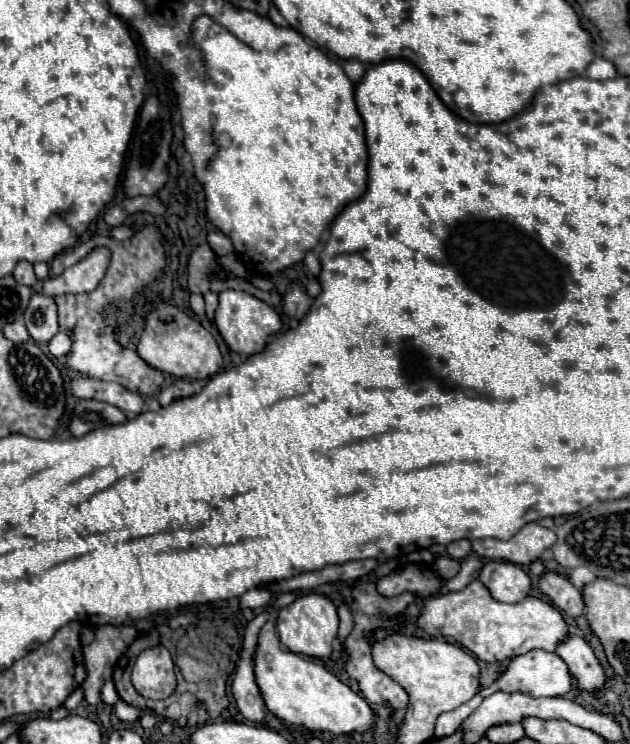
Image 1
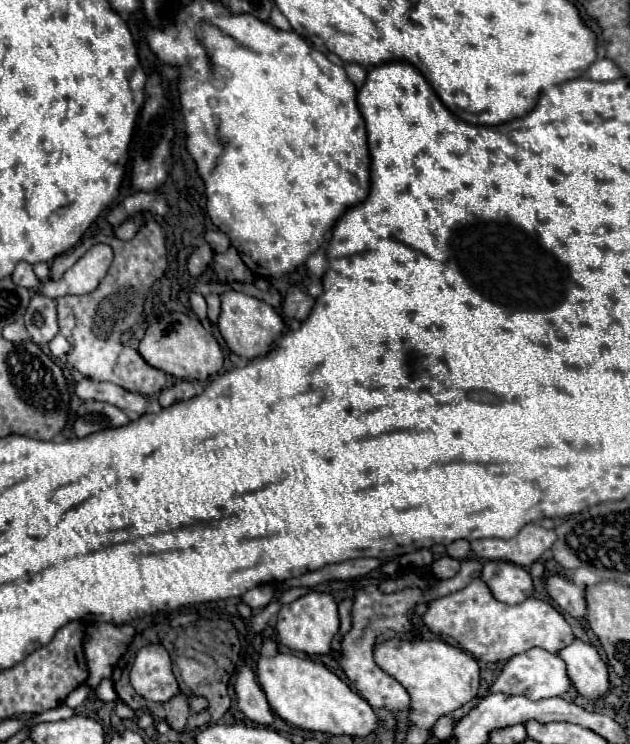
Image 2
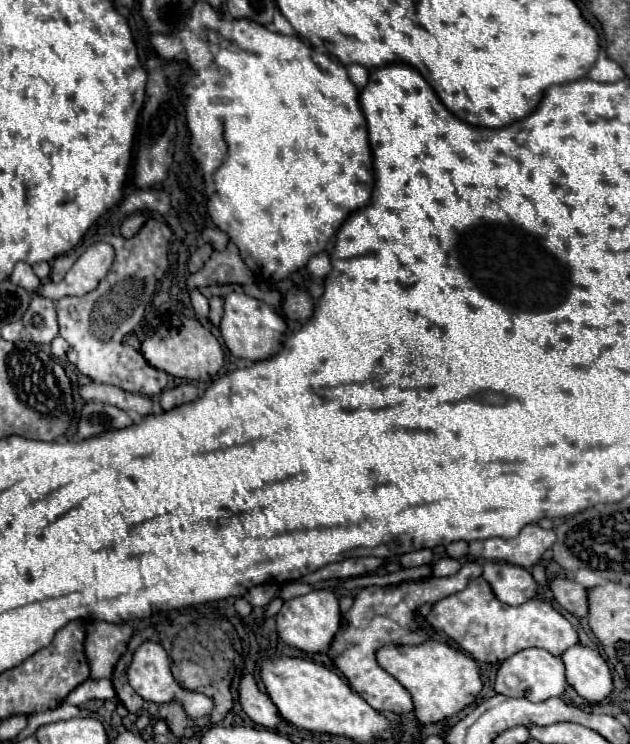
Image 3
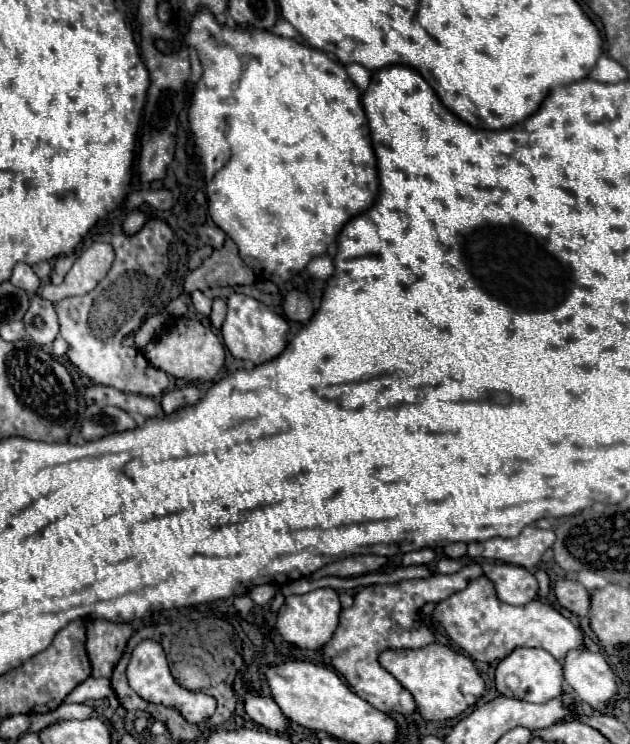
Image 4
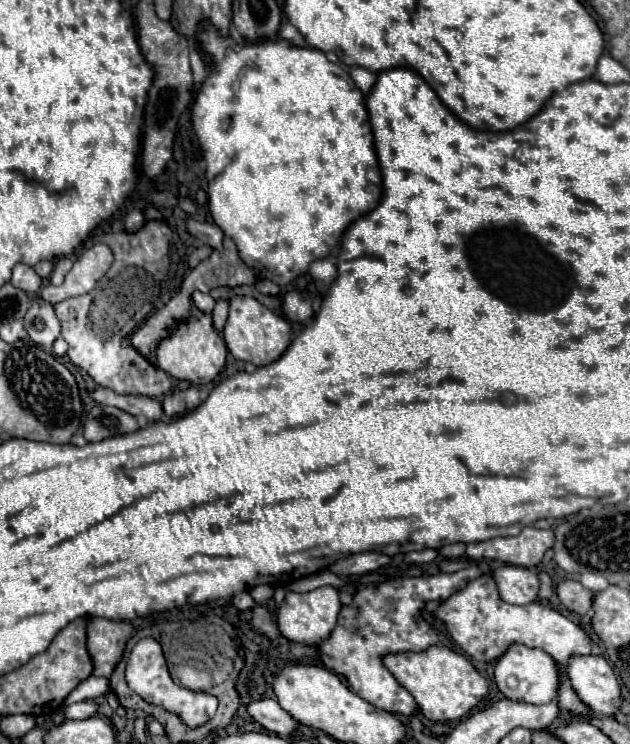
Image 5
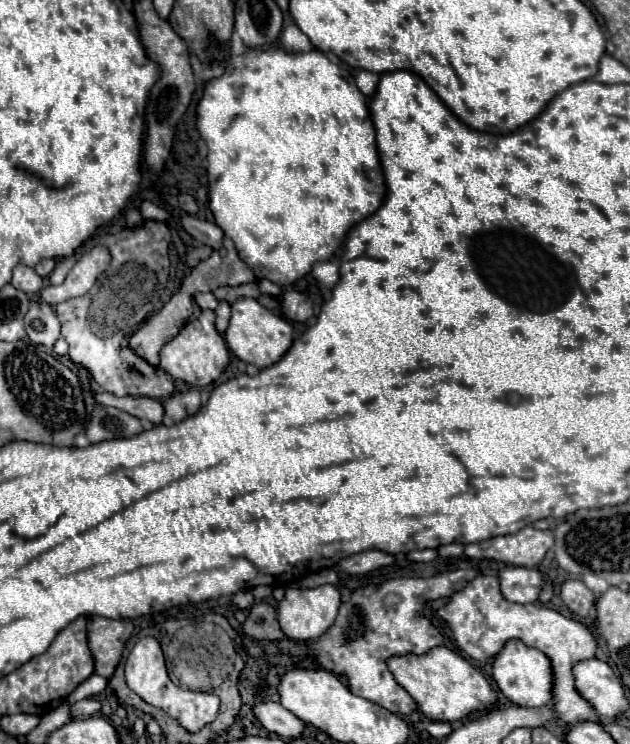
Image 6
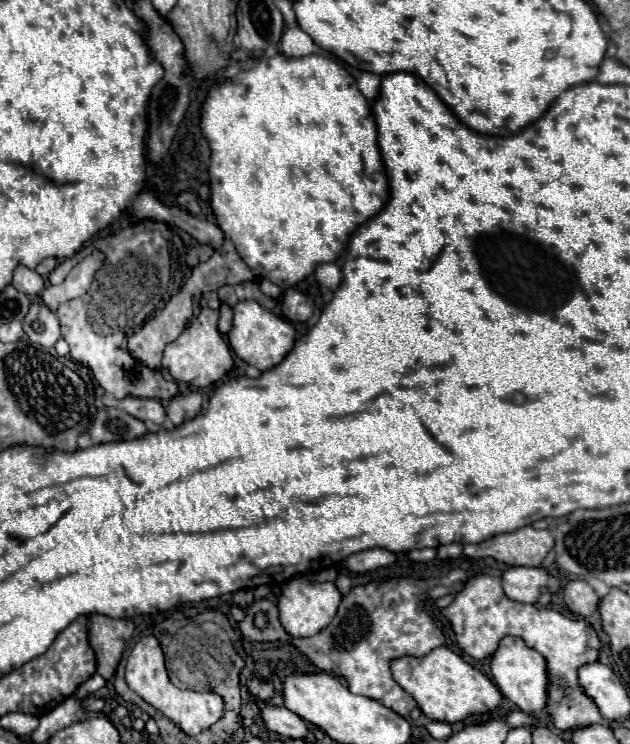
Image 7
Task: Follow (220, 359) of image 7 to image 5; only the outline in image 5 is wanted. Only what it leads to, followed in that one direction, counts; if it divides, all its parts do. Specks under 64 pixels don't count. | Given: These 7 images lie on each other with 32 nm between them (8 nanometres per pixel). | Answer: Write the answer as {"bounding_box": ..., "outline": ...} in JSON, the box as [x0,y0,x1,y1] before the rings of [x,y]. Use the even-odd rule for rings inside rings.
{"bounding_box":[154,314,226,384],"outline":[[[203,314],[203,318],[186,318],[182,322],[176,324],[176,330],[170,332],[168,338],[164,338],[156,350],[154,350],[154,358],[156,358],[156,366],[162,368],[166,374],[178,378],[178,380],[188,380],[192,384],[208,384],[212,380],[216,380],[216,376],[220,374],[220,370],[226,364],[226,344],[224,340],[214,332],[212,315]]]}

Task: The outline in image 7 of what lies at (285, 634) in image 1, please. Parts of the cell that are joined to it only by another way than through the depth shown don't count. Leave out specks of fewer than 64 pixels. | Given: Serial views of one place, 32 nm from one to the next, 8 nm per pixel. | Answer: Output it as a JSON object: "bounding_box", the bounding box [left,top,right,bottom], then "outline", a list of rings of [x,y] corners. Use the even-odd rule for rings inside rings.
{"bounding_box":[278,576,342,638],"outline":[[[310,576],[292,578],[288,584],[282,586],[282,596],[278,600],[280,622],[292,638],[314,636],[314,634],[318,634],[318,630],[324,630],[332,622],[340,600],[342,600],[342,596],[336,588],[336,584],[332,584],[332,582],[318,584],[318,582],[312,582]]]}

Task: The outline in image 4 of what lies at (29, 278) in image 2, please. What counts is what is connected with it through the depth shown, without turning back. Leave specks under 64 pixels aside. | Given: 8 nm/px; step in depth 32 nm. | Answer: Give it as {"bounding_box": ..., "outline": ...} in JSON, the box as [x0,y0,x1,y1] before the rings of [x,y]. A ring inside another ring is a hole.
{"bounding_box":[10,262,40,294],"outline":[[[18,262],[18,264],[14,266],[14,272],[12,272],[10,282],[12,282],[14,286],[30,292],[30,294],[38,292],[38,288],[40,288],[40,278],[38,278],[38,276],[34,274],[34,270],[32,270],[28,264],[24,264],[24,262]]]}

